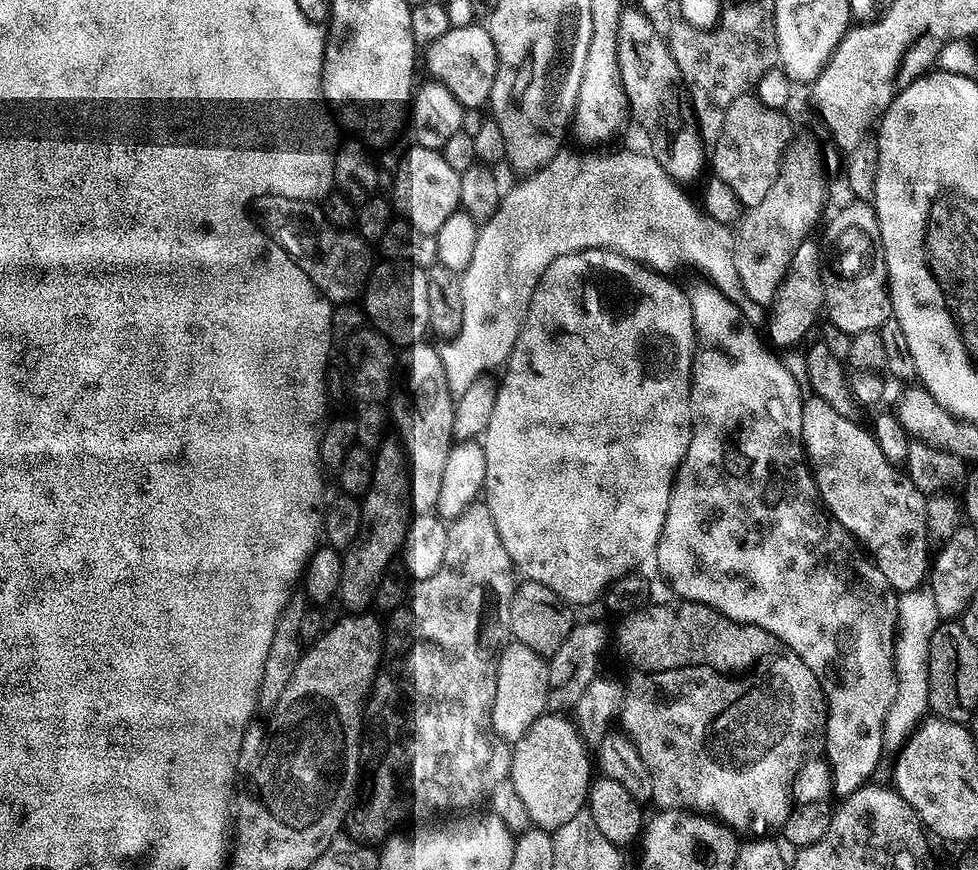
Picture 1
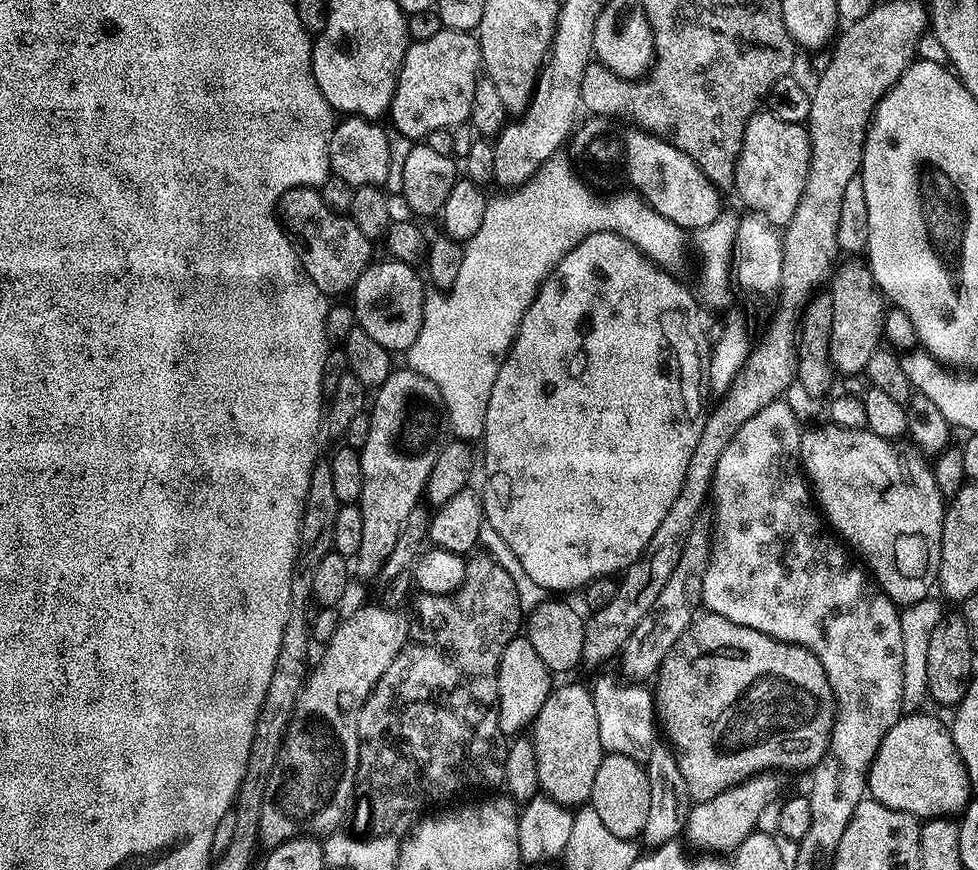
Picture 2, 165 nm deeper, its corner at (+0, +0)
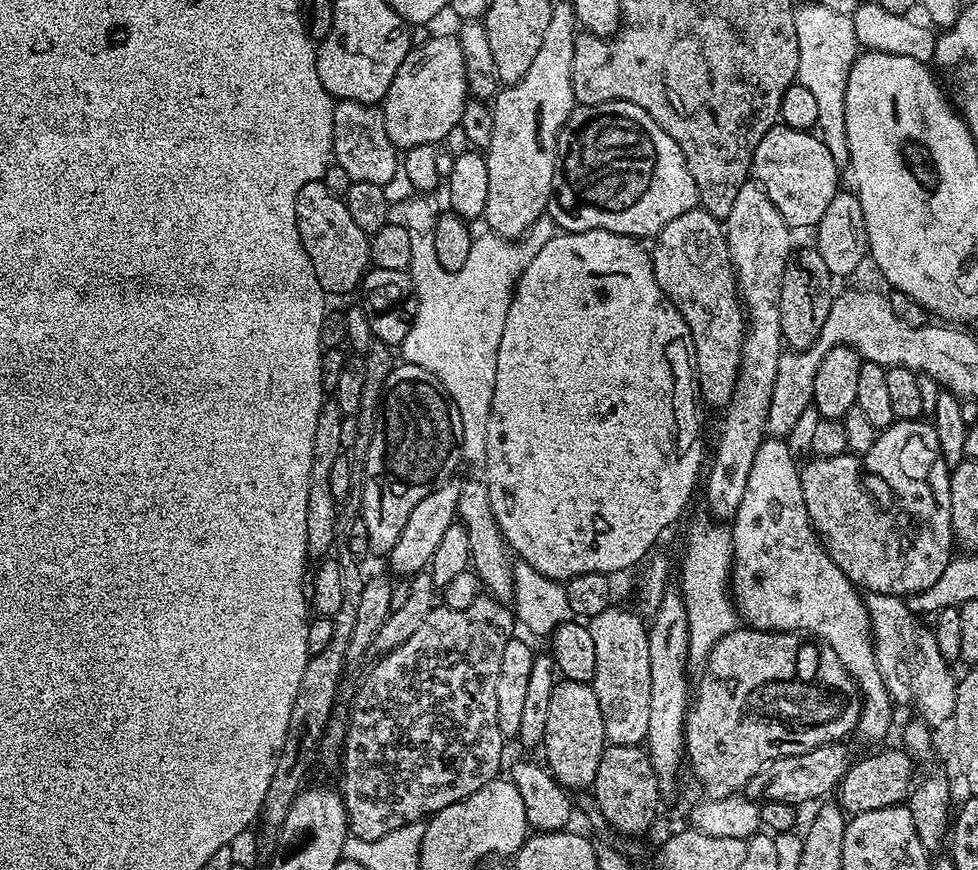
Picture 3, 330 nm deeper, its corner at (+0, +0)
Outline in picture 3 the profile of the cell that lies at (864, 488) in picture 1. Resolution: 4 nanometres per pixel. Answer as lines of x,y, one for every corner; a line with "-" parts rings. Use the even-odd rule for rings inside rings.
923,419
919,420
897,420
889,428
883,429
877,435
874,446
863,453
862,459
856,454
845,454
842,456
816,456
808,465
800,468
800,485
802,486
802,498
806,498
806,510
810,514
812,524
816,532
820,535
820,540
824,543
824,549
834,558
838,570
846,574
846,578
851,584
855,584
857,589
865,590
872,594
899,596
907,598
916,592
926,590
942,578
942,570
953,560
954,537
952,534
952,507
950,506
950,486
952,485
952,473
949,469
946,458
942,458
942,446
938,446
938,434
931,423
924,424

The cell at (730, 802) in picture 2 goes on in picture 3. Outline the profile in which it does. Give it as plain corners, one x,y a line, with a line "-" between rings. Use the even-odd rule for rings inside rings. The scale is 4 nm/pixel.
837,742
823,744
806,754
794,754
793,756
781,756
779,760
773,760
771,764
765,764
760,772
756,772
750,778
750,782
742,789
743,795
749,800
757,802
786,802
793,806
808,804
811,800
823,801
837,791
838,785
847,774
850,767
848,760
847,743

